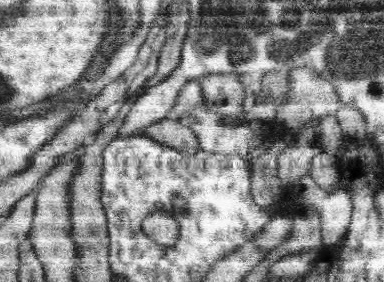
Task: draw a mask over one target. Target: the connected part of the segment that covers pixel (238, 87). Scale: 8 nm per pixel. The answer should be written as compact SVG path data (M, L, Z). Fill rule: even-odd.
M212 74L199 81L206 98L205 107L217 112L221 117L229 116L244 121L243 102L246 95L239 75Z

